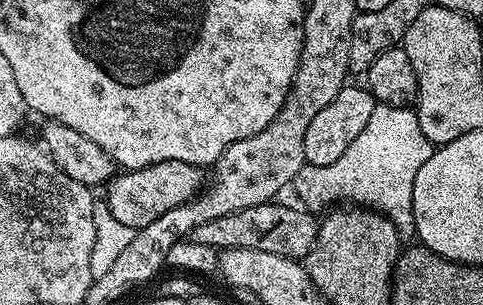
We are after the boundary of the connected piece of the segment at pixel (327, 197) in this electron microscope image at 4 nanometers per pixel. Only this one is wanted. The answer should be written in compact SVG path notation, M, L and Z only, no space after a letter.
M376 104L368 125L361 135L357 135L357 139L353 139L345 155L341 155L337 163L328 165L305 163L295 177L293 190L308 210L326 210L336 203L350 203L355 207L382 213L396 225L400 234L407 235L415 224L413 179L417 179L417 171L421 171L432 151L432 143L422 134L414 108Z

